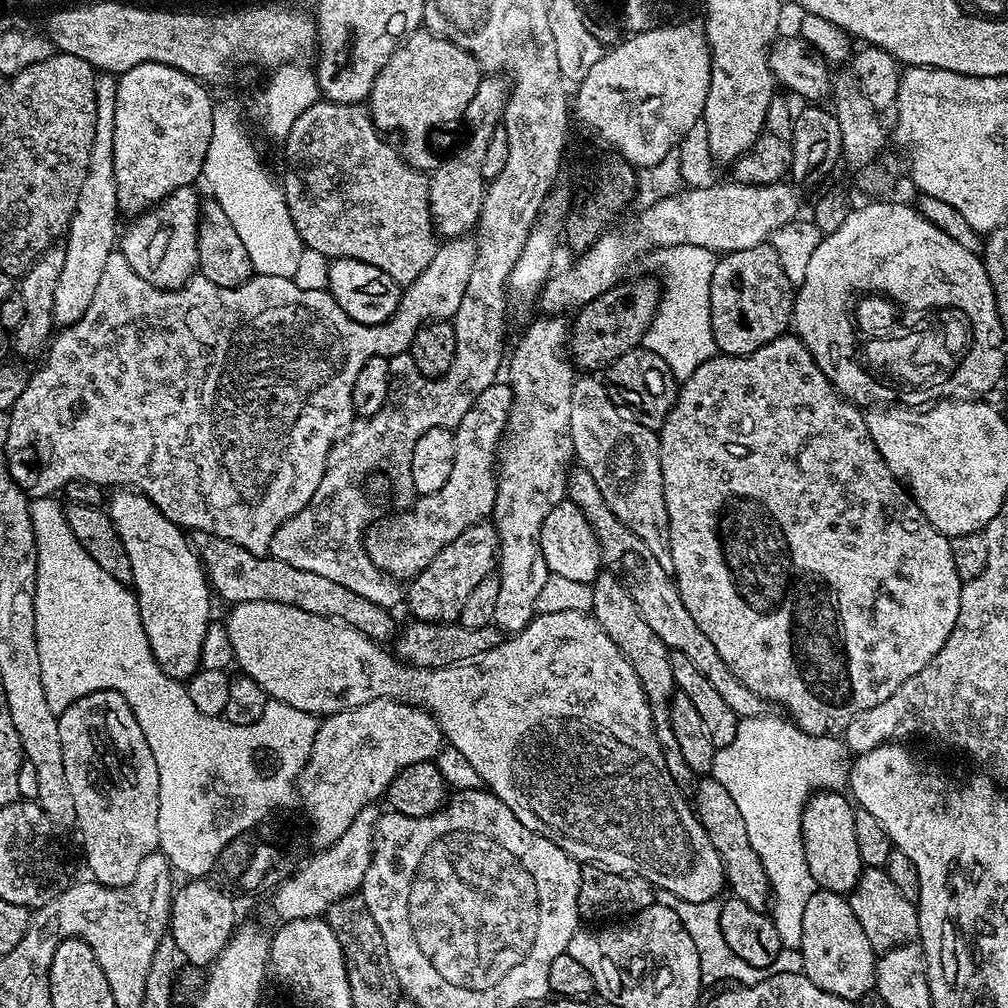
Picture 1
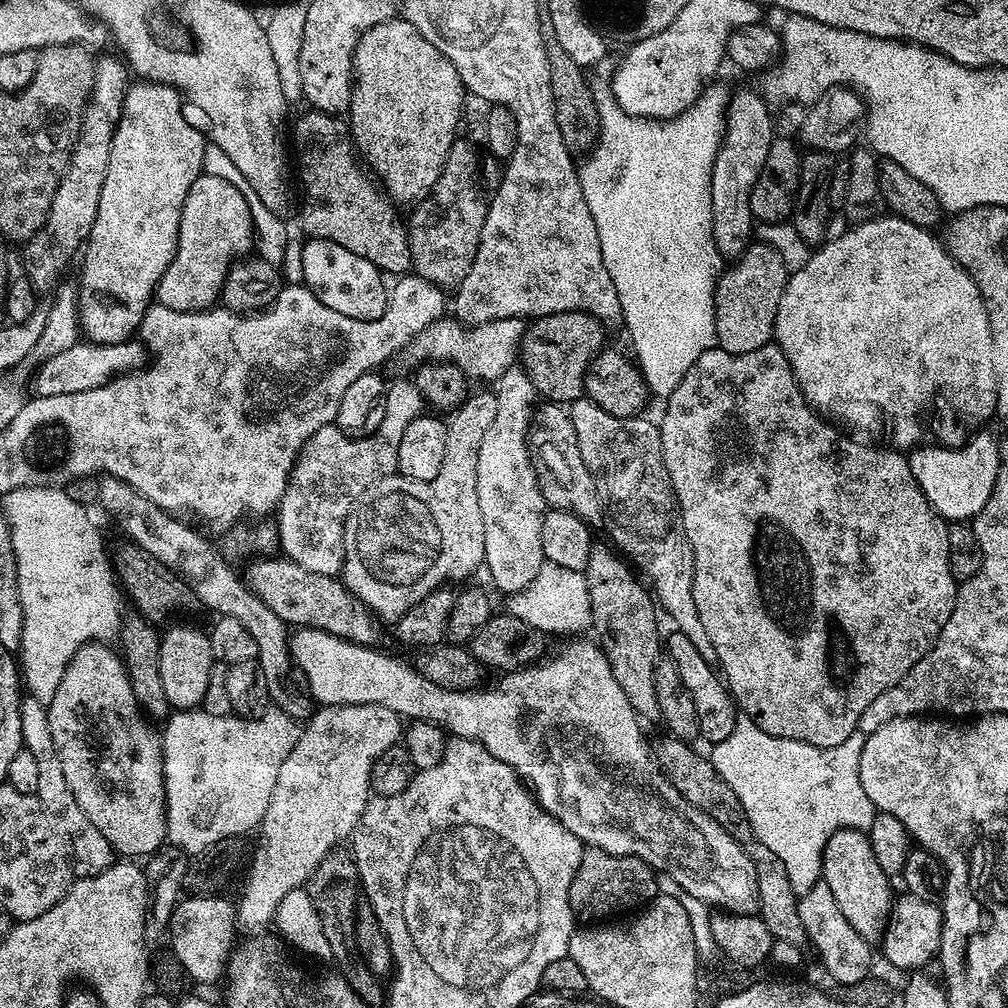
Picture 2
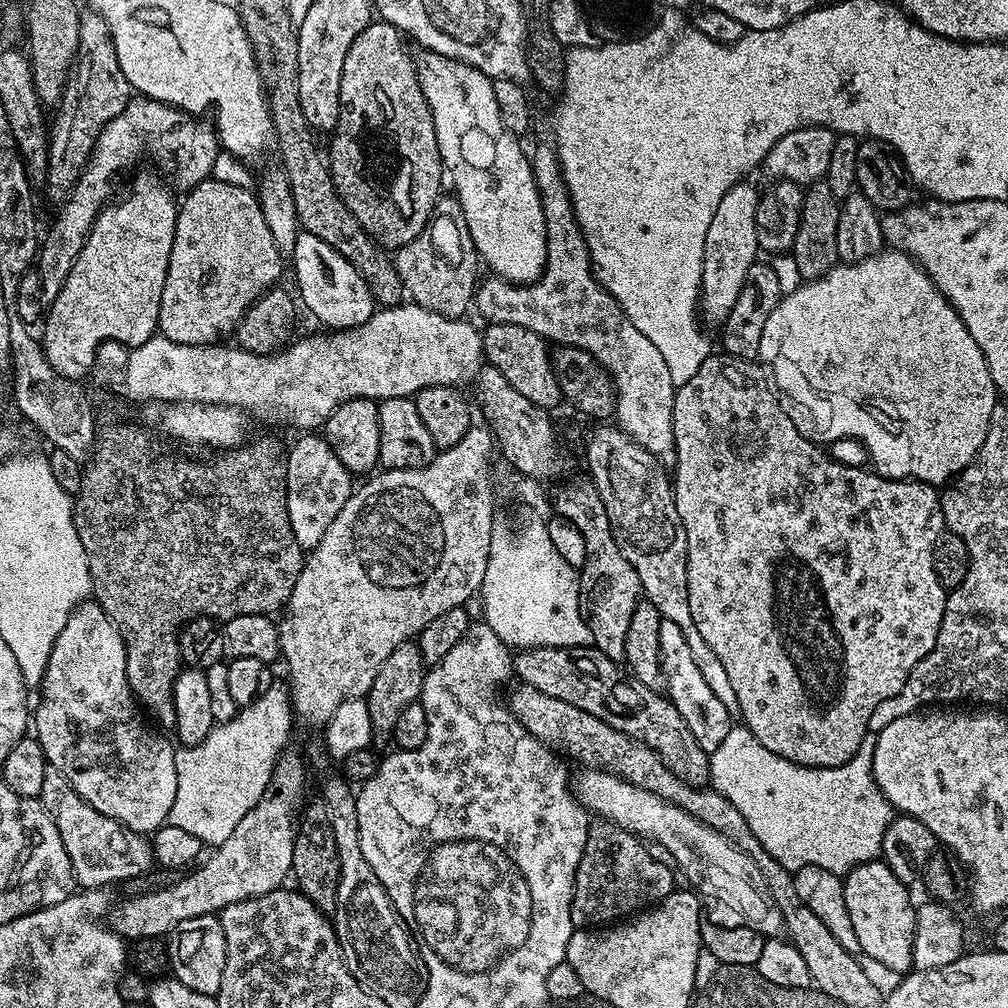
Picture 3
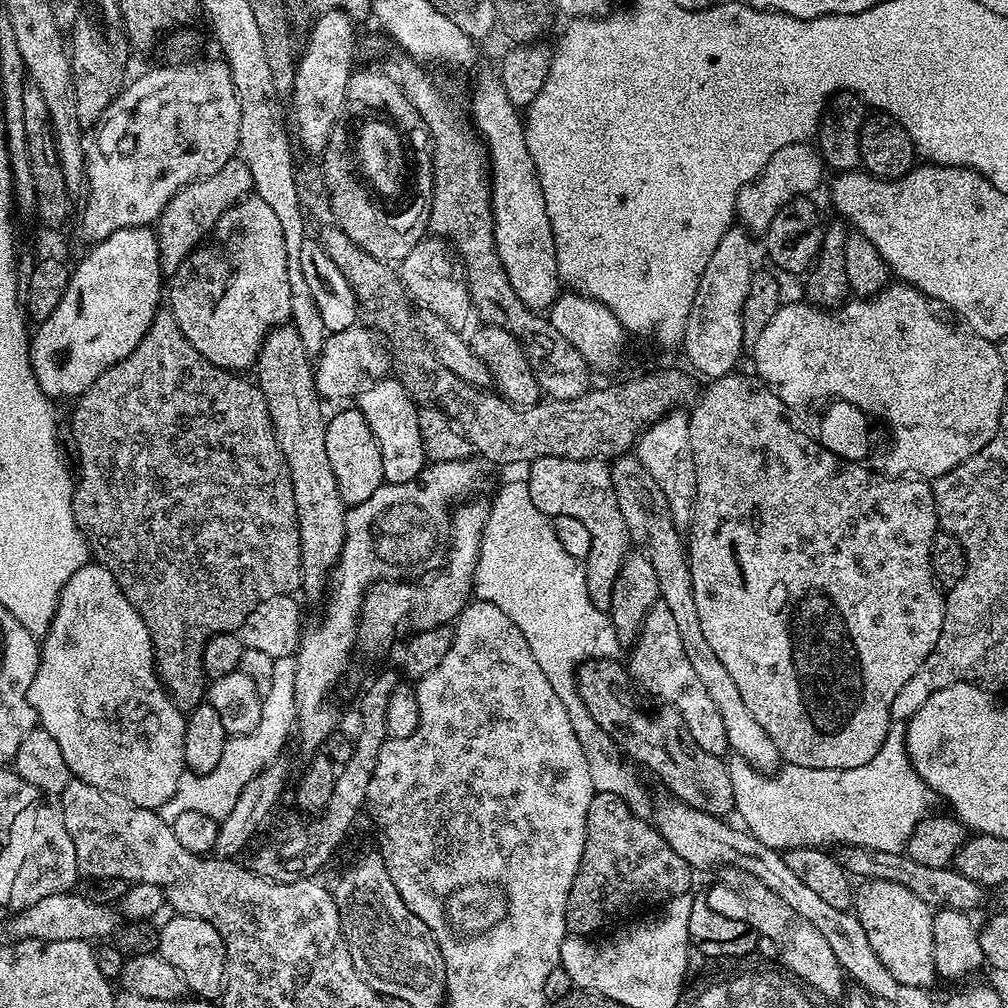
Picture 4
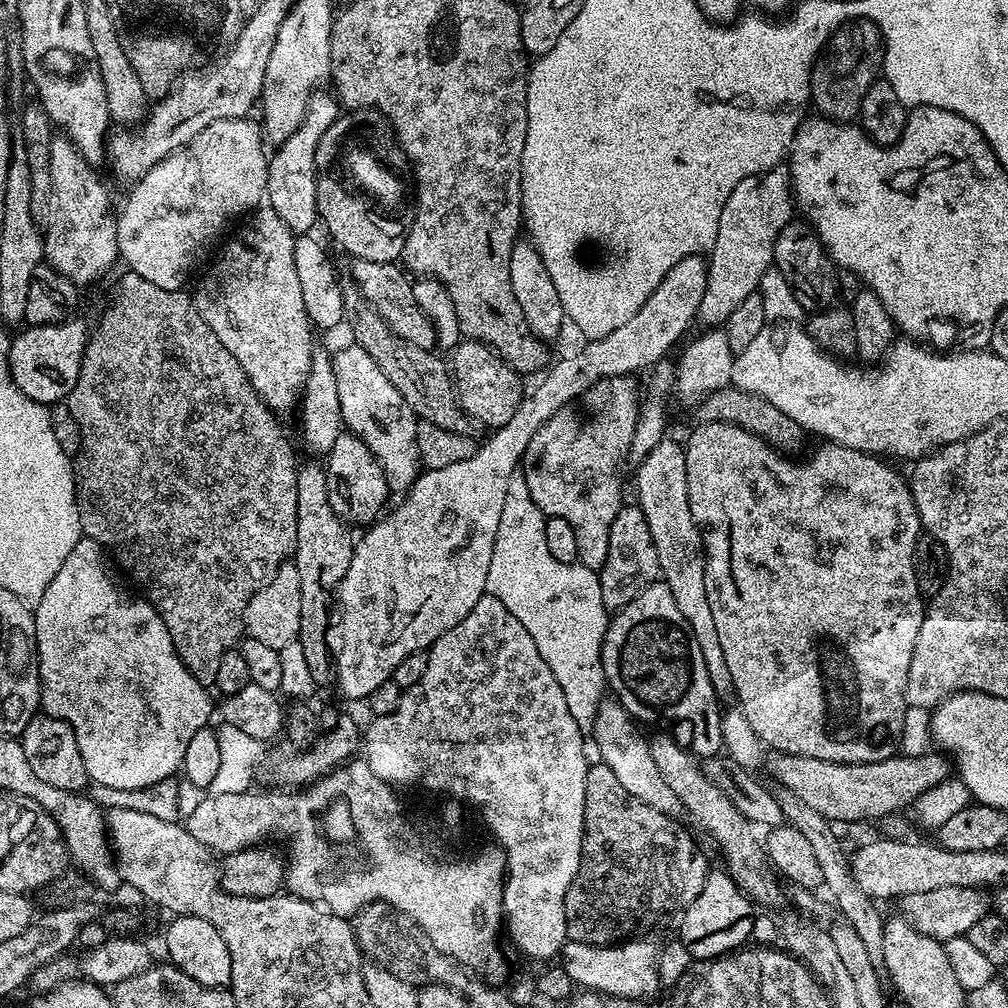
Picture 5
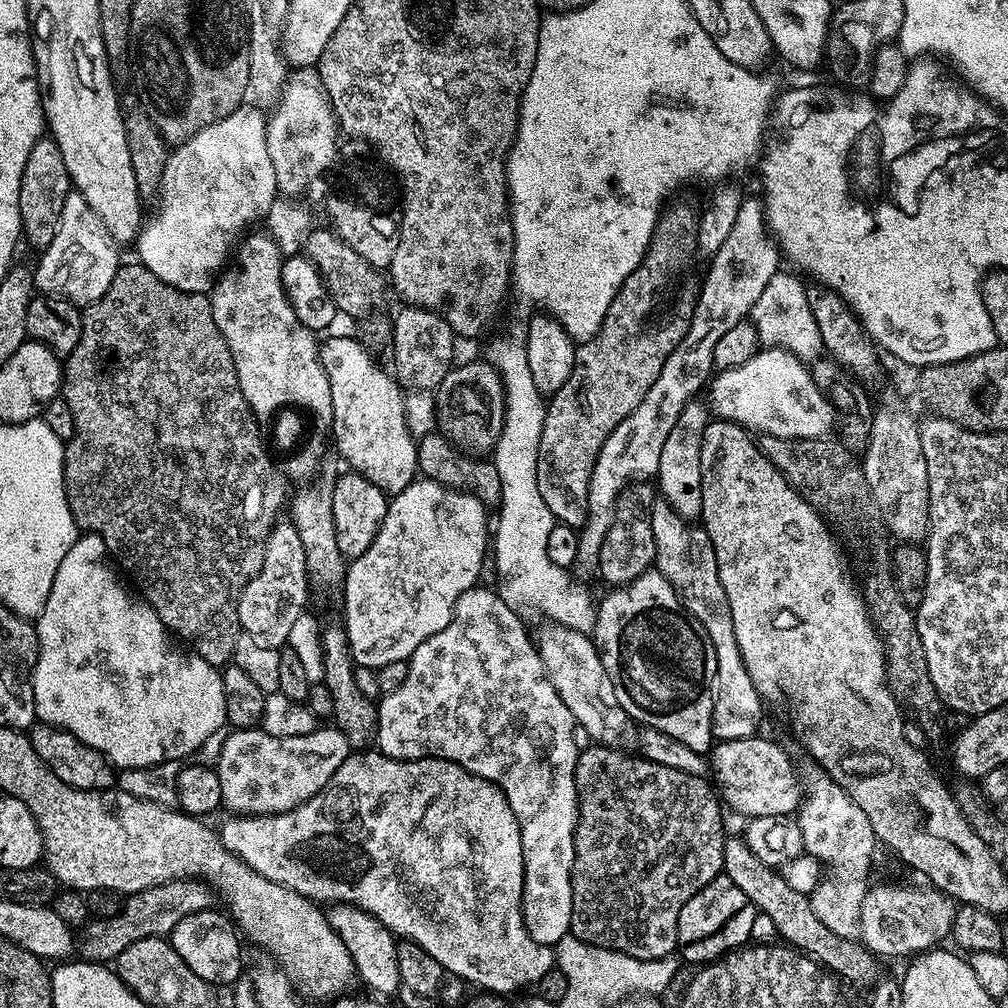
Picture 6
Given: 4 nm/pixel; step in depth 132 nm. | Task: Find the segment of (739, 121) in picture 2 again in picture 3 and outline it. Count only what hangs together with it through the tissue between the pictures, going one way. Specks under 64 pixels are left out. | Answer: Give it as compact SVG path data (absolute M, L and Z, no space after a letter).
M737 182L718 202L718 210L714 210L714 218L710 222L710 230L706 230L706 246L702 258L702 282L700 283L699 311L705 325L723 325L730 310L734 310L734 302L738 302L738 290L742 290L742 282L746 282L746 270L757 263L758 230L756 215L761 193L756 192L752 184Z

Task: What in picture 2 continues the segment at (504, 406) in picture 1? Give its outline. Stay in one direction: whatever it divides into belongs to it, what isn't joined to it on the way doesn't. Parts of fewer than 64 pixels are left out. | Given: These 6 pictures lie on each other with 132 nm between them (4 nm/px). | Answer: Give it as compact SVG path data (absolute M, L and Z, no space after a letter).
M495 391L469 395L447 421L446 458L442 458L442 470L433 480L417 482L406 480L399 474L387 476L368 489L344 520L344 567L342 583L356 599L361 600L368 611L381 621L399 620L410 606L422 602L437 588L445 587L448 580L464 580L484 563L484 535L482 513L478 507L478 450L482 437L494 422L496 409Z

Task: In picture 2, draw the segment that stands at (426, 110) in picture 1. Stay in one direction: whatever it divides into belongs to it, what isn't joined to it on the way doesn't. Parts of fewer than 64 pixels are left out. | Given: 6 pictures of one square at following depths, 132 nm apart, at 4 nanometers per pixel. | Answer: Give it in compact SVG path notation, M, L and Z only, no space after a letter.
M393 18L366 30L352 59L354 83L352 101L348 103L352 143L366 161L367 167L379 178L381 185L397 205L415 205L425 200L445 168L446 158L457 139L456 127L464 112L466 89L458 70L436 49L409 20Z

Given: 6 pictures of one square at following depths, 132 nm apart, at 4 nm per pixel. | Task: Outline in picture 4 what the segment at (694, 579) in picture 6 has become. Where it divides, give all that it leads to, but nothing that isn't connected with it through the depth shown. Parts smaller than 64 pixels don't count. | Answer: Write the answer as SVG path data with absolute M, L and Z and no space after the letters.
M672 410L661 416L655 424L649 424L634 445L634 455L662 490L677 528L687 529L692 523L692 503L696 501L694 454L690 450L687 415L683 411Z

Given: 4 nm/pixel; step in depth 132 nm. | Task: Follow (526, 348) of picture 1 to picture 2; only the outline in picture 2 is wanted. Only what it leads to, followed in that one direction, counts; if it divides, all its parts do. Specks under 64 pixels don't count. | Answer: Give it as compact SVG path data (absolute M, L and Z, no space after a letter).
M523 367L507 368L500 375L494 388L496 409L494 422L482 437L482 447L478 450L478 507L482 513L482 534L484 535L484 563L492 584L500 592L515 594L534 582L534 574L546 563L542 554L542 522L546 505L542 498L538 473L528 455L528 430L532 427L534 409L537 407L538 393Z

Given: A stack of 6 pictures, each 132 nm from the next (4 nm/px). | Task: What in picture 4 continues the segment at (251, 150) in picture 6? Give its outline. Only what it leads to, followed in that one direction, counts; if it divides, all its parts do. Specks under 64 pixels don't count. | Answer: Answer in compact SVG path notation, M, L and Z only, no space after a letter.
M233 158L225 168L179 188L170 198L154 228L156 240L160 243L161 269L168 274L175 272L185 256L211 233L220 215L252 191L250 170L239 158Z

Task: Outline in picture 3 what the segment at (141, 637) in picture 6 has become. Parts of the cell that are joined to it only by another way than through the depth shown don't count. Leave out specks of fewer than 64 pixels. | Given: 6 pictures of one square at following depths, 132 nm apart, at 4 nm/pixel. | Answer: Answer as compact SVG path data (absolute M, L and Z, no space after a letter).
M99 603L81 604L68 619L50 654L42 681L44 697L40 700L40 709L34 712L34 735L49 765L63 774L77 794L90 806L94 806L94 810L111 820L117 820L131 832L152 834L157 828L164 827L178 794L178 748L171 739L168 741L164 737L167 735L163 731L149 723L145 713L138 707L138 701L128 684L127 661L128 650L118 625L108 617Z

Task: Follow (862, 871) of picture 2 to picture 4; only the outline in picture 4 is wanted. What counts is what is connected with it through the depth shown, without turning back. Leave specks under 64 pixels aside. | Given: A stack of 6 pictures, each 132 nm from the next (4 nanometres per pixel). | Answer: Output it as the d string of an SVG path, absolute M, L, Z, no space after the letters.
M865 879L861 884L864 885L861 888L857 887L854 892L854 913L866 930L874 952L899 982L906 983L907 986L931 989L931 984L937 983L938 980L934 964L934 922L932 921L934 909L926 902L922 902L918 894L906 890L906 886L898 886L898 882Z

